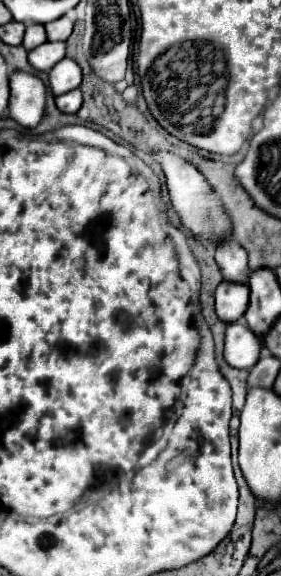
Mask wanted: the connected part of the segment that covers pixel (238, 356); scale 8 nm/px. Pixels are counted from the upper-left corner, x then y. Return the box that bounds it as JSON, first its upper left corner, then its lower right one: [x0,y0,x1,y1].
[225,319,261,369]

